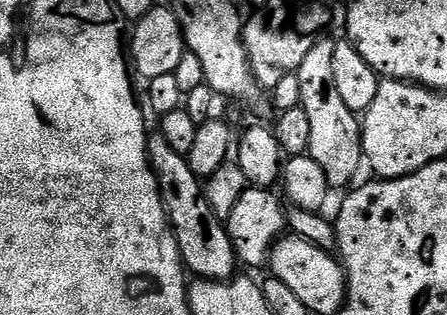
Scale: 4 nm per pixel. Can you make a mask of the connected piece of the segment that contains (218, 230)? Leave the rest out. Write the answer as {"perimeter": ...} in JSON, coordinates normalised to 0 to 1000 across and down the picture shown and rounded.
{"perimeter":[[[360,416],[329,444],[327,486],[336,498],[336,540],[349,556],[353,603],[371,644],[371,683],[380,692],[389,756],[398,762],[409,844],[454,892],[517,889],[528,867],[523,851],[537,841],[532,813],[523,806],[503,711],[479,679],[474,657],[465,657],[454,578],[430,543],[423,508],[409,489],[385,479]]]}

